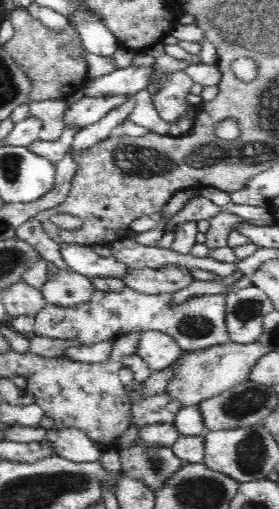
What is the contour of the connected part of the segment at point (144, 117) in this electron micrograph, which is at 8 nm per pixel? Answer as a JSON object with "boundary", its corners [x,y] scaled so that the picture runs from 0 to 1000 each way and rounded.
{"boundary":[[[502,175],[502,179],[491,179],[477,189],[487,206],[473,222],[466,222],[452,234],[430,238],[430,246],[398,257],[394,267],[416,269],[444,240],[487,242],[487,246],[523,250],[534,257],[552,257],[573,265],[602,263],[602,240],[588,238],[588,234],[573,230],[573,224],[566,224],[566,216],[552,212],[545,193],[538,193],[538,183],[527,175]]]}

